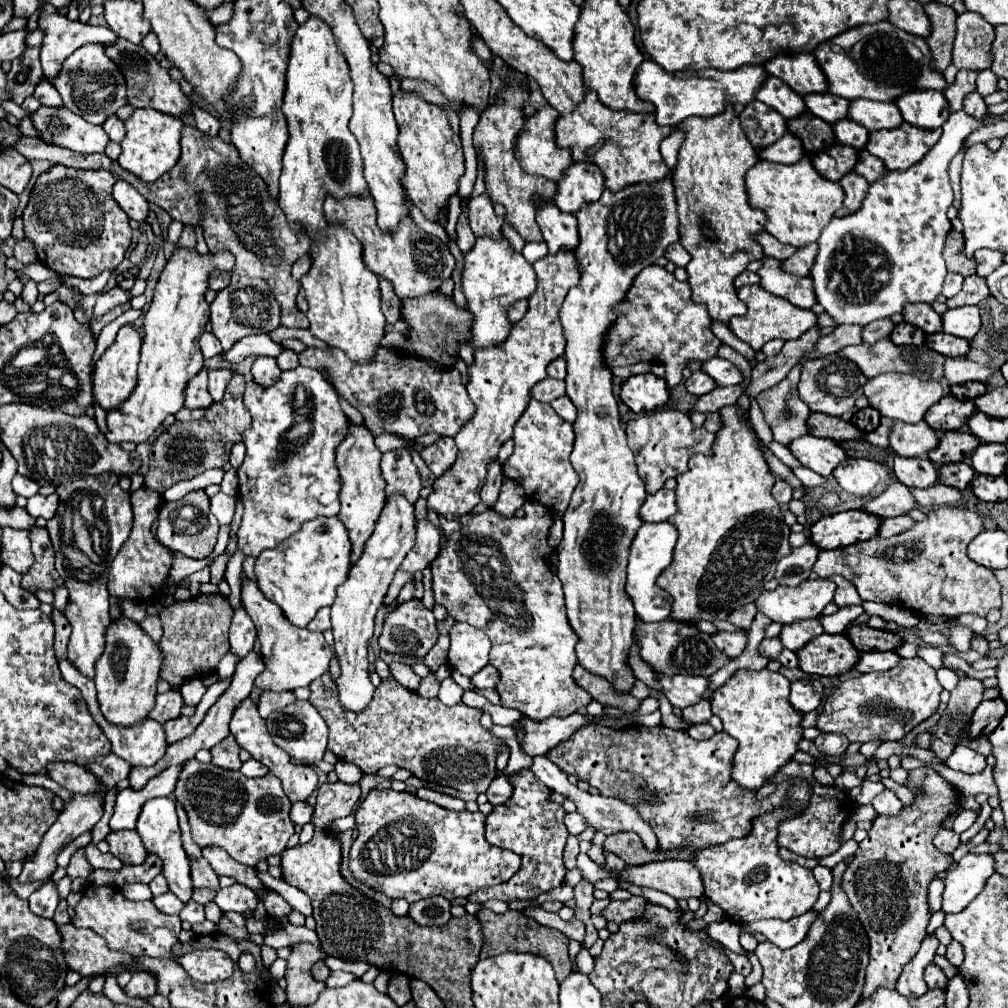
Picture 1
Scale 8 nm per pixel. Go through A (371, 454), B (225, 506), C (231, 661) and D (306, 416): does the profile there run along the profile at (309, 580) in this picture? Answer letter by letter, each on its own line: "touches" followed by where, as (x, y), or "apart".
A: touches (348, 538)
B: apart
C: apart
D: touches (295, 532)

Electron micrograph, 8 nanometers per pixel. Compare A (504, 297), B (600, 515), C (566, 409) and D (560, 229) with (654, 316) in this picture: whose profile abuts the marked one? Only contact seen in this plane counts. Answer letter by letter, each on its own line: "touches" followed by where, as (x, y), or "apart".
A: apart
B: touches (618, 313)
C: apart
D: apart

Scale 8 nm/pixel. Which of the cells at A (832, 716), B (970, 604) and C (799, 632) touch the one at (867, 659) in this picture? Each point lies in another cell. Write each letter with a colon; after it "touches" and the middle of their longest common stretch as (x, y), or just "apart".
A: touches (876, 671)
B: apart
C: apart

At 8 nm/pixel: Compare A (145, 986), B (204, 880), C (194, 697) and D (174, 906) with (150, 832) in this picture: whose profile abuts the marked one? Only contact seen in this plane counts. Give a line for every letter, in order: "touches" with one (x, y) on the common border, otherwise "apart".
A: apart
B: touches (190, 871)
C: apart
D: touches (176, 896)

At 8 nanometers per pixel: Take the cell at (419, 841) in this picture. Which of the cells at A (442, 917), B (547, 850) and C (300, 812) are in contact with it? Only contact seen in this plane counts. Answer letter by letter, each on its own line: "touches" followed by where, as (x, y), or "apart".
A: touches (431, 895)
B: touches (499, 848)
C: apart

